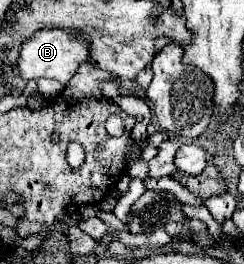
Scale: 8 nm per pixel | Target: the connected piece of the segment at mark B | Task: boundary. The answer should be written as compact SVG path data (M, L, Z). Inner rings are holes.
M41 29L35 31L23 45L17 61L17 69L23 81L49 77L59 83L67 83L89 57L89 37L85 33L71 33L67 29Z

